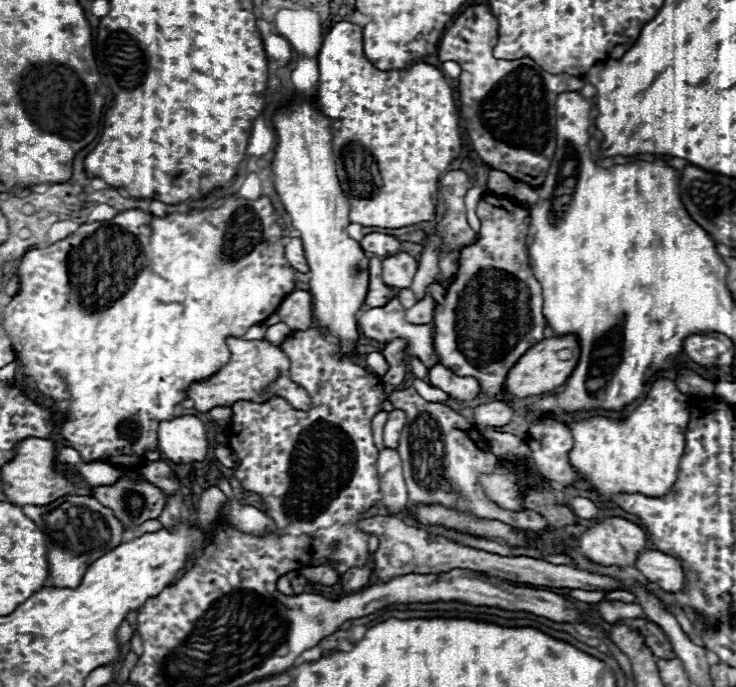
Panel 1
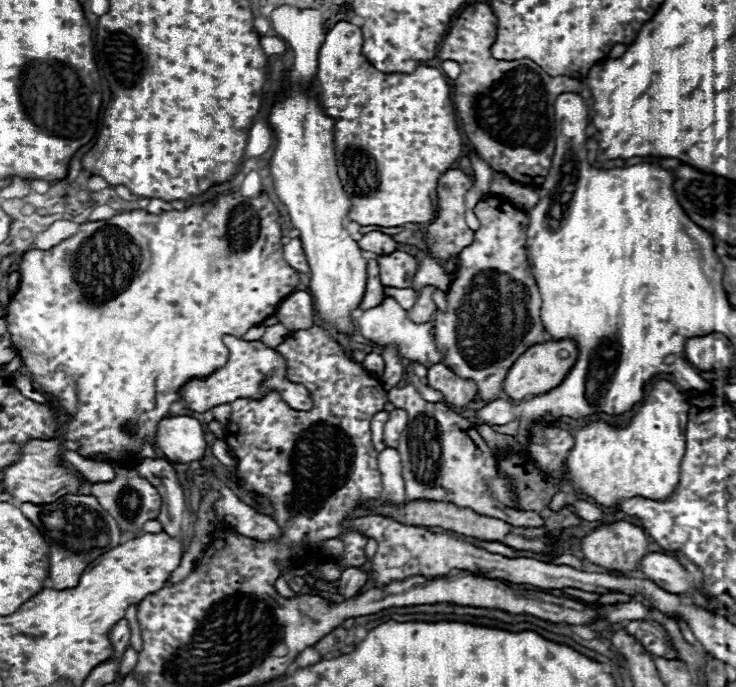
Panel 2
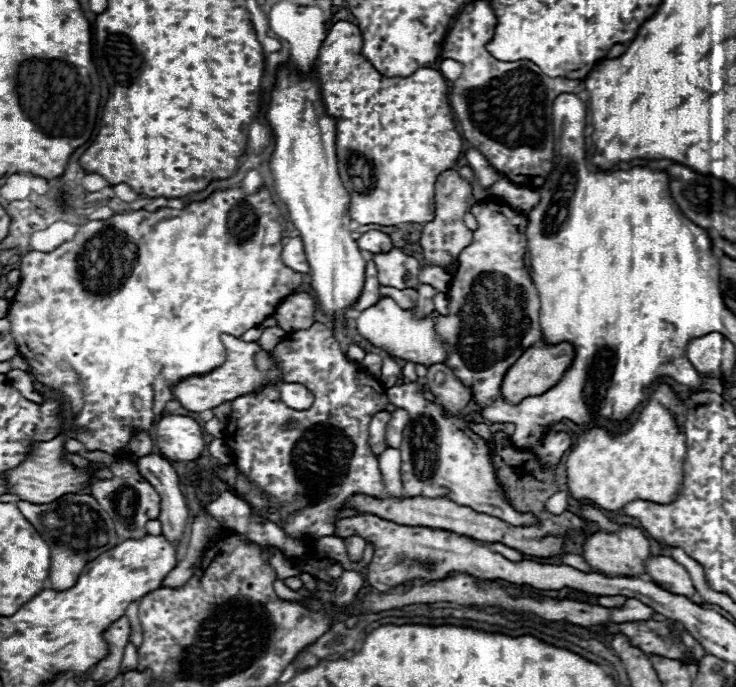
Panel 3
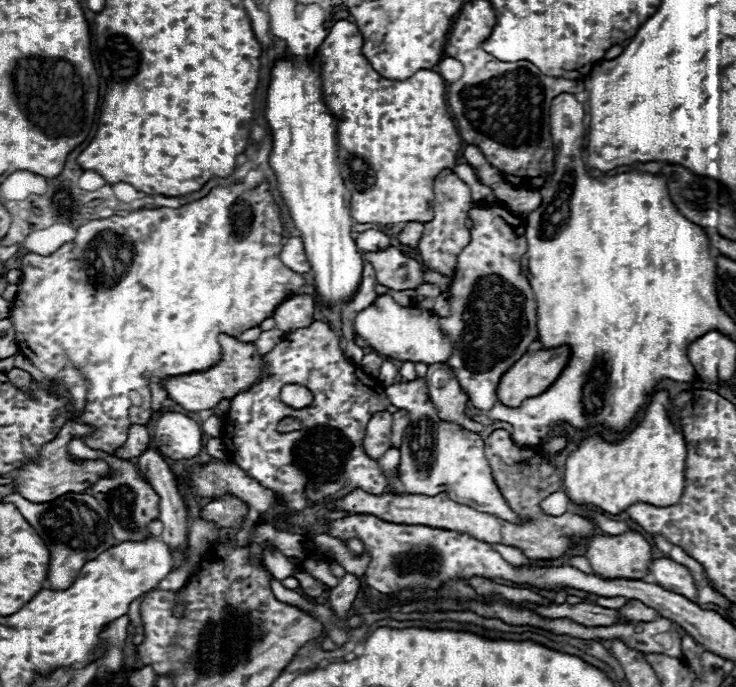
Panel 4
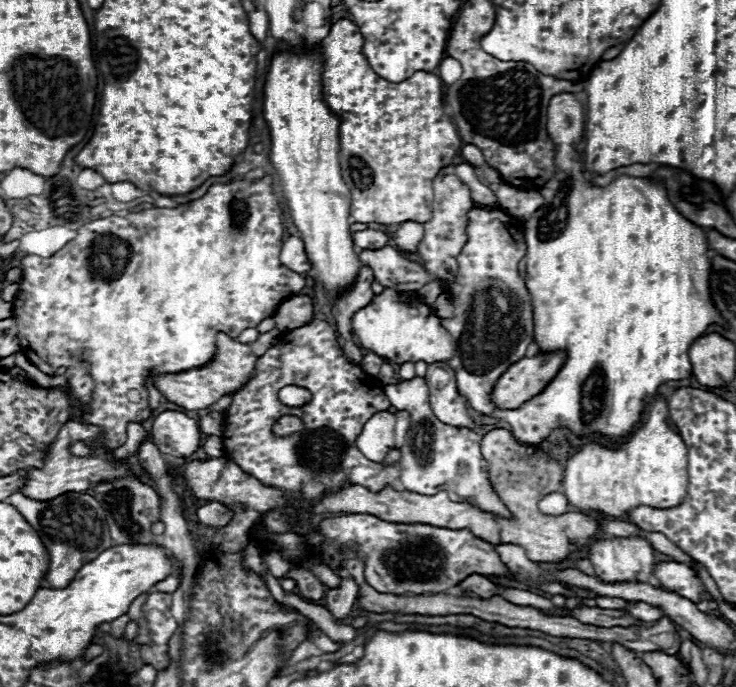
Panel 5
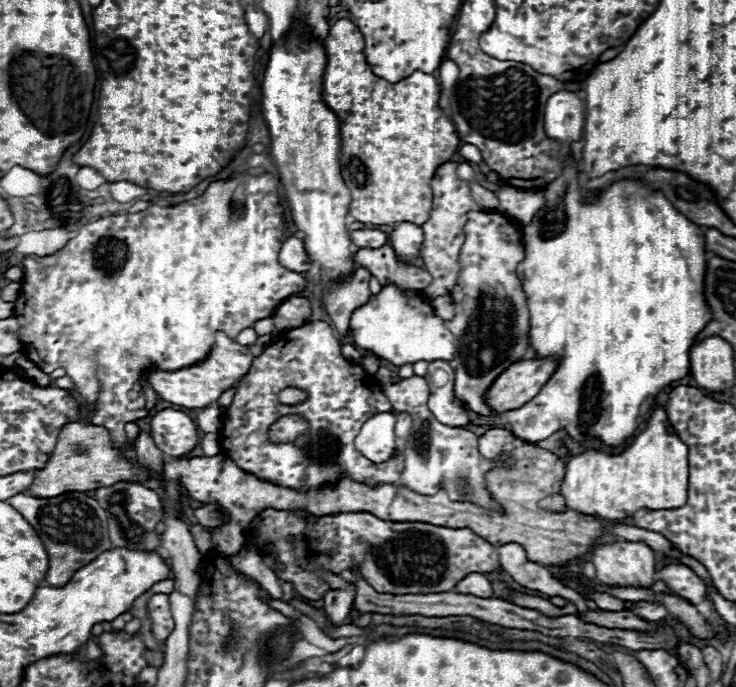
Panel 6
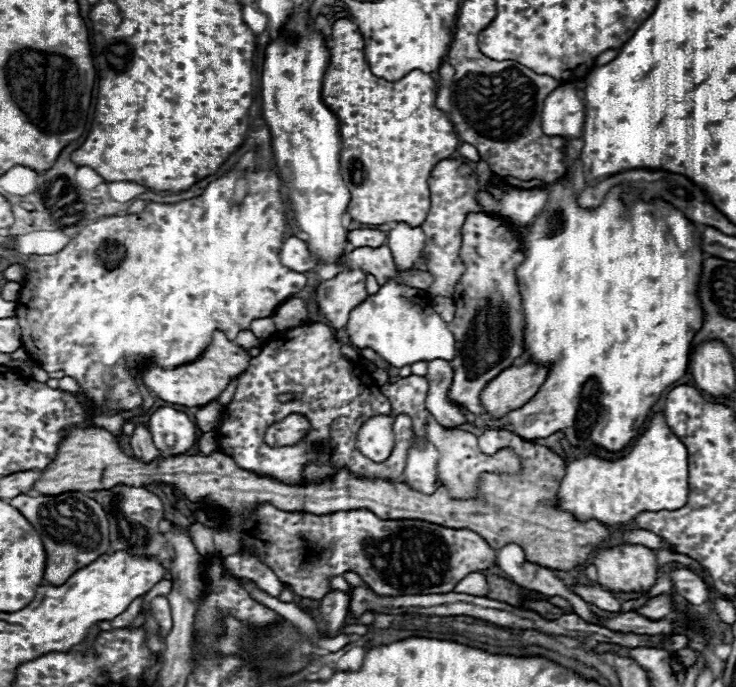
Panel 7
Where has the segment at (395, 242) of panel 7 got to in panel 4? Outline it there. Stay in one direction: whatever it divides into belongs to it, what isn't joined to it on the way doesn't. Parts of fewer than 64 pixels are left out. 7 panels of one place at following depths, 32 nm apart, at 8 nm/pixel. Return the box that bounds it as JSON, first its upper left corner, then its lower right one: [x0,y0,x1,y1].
[398,222,424,248]

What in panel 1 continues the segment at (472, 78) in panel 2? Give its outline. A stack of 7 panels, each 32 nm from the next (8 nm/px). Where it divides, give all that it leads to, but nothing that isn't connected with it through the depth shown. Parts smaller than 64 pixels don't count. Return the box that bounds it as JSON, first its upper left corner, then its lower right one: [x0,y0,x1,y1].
[438,4,584,186]

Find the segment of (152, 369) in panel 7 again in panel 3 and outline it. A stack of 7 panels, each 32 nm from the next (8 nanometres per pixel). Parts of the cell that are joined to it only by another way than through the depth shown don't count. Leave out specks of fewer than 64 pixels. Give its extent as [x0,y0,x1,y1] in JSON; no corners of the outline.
[172,336,272,412]

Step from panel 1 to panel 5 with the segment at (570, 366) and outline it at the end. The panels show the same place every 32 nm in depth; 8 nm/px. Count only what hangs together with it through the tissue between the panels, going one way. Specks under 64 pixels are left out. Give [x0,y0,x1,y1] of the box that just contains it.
[492,352,564,410]

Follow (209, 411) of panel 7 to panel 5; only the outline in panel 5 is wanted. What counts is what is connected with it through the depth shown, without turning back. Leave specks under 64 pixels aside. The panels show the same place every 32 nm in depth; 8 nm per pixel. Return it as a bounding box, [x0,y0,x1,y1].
[198,410,222,436]

